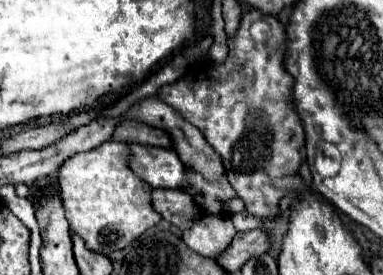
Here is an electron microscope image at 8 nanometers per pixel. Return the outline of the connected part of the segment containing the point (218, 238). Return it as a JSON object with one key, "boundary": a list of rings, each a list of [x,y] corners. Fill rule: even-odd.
{"boundary":[[[203,217],[191,229],[183,231],[183,241],[201,257],[217,259],[223,253],[223,249],[227,249],[235,233],[237,231],[229,217]]]}

